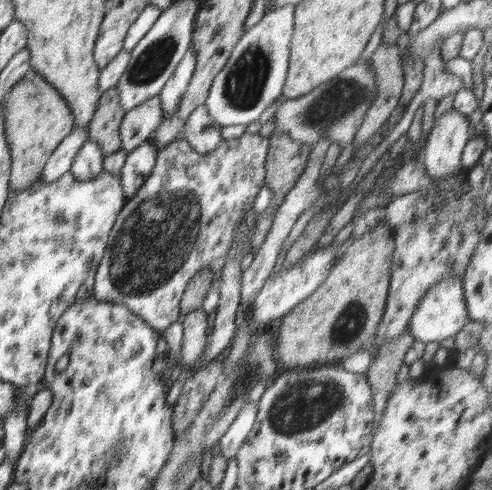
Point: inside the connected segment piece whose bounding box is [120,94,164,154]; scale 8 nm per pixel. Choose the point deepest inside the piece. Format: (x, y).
(139, 125)

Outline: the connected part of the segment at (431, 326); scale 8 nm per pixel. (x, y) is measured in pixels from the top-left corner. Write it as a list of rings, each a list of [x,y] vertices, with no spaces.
[[[451,276],[435,284],[424,295],[424,298],[421,298],[410,319],[408,331],[415,340],[420,342],[442,341],[445,338],[450,338],[450,336],[454,337],[468,321],[462,278]]]

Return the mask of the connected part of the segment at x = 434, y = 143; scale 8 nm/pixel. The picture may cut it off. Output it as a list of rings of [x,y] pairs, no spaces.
[[[453,110],[434,122],[421,155],[428,176],[435,179],[455,177],[462,168],[461,156],[471,140],[468,134],[469,118]]]

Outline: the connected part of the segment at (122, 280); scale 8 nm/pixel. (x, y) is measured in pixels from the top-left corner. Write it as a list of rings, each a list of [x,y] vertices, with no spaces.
[[[245,133],[242,136],[230,139],[222,140],[216,146],[216,149],[210,153],[198,154],[192,146],[182,136],[178,136],[173,142],[170,142],[168,146],[162,148],[157,152],[157,159],[152,170],[152,173],[146,178],[146,181],[140,186],[138,192],[135,192],[133,196],[128,200],[123,209],[119,212],[115,223],[113,224],[110,238],[108,238],[108,246],[106,246],[106,252],[99,262],[95,281],[93,284],[93,296],[96,300],[120,303],[127,306],[137,317],[145,320],[145,323],[152,328],[155,328],[159,332],[165,331],[173,322],[180,320],[181,316],[181,300],[190,282],[190,279],[204,267],[210,267],[215,274],[213,278],[214,286],[219,286],[219,276],[221,270],[232,244],[234,244],[234,238],[238,234],[244,236],[244,243],[242,243],[243,260],[242,265],[245,267],[252,257],[252,238],[254,238],[254,231],[256,228],[257,220],[260,218],[261,213],[255,212],[251,204],[254,202],[255,196],[259,193],[259,188],[265,186],[266,178],[266,157],[269,150],[269,138],[262,138],[258,134]]]

